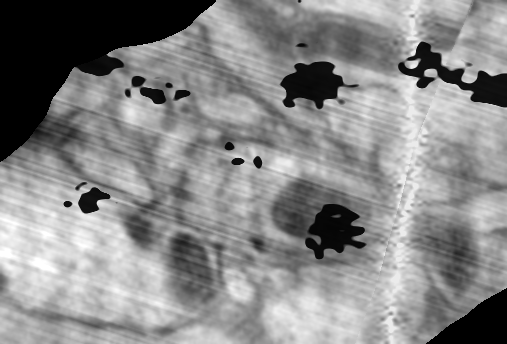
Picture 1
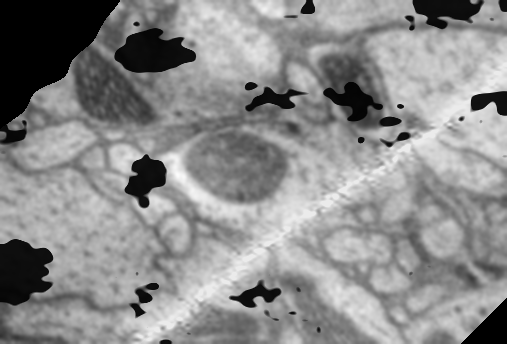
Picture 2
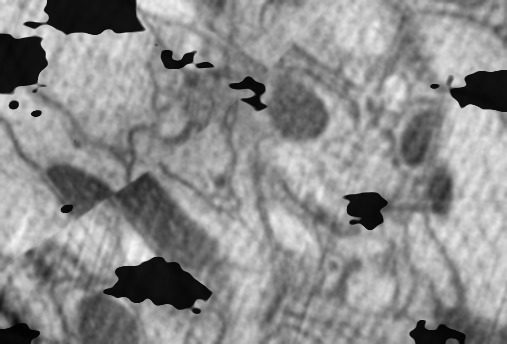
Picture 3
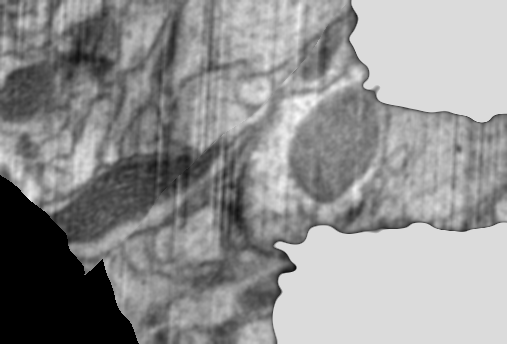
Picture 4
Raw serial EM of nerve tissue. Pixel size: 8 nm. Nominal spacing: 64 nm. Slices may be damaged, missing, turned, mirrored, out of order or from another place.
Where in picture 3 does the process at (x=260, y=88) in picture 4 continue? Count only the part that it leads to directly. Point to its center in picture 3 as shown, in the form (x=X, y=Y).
(x=173, y=122)

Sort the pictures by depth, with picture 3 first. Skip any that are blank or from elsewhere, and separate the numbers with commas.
3, 1, 2, 4

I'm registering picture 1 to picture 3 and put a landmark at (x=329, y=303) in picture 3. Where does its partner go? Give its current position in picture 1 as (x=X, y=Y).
(x=164, y=76)

